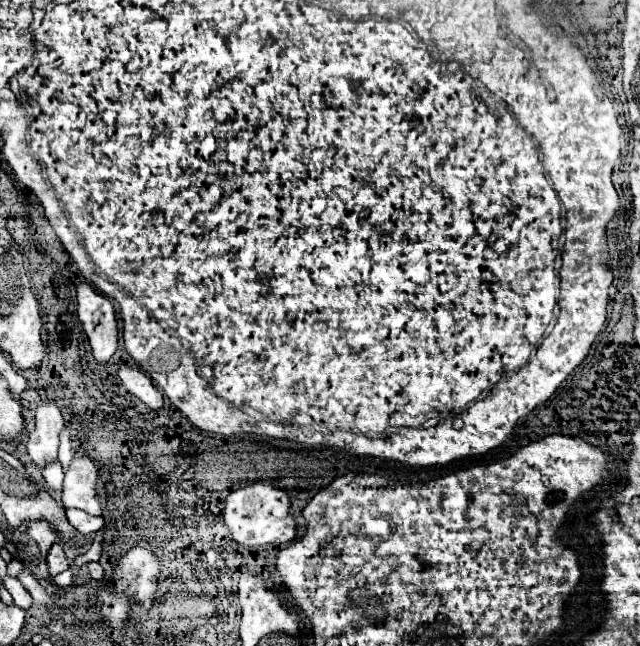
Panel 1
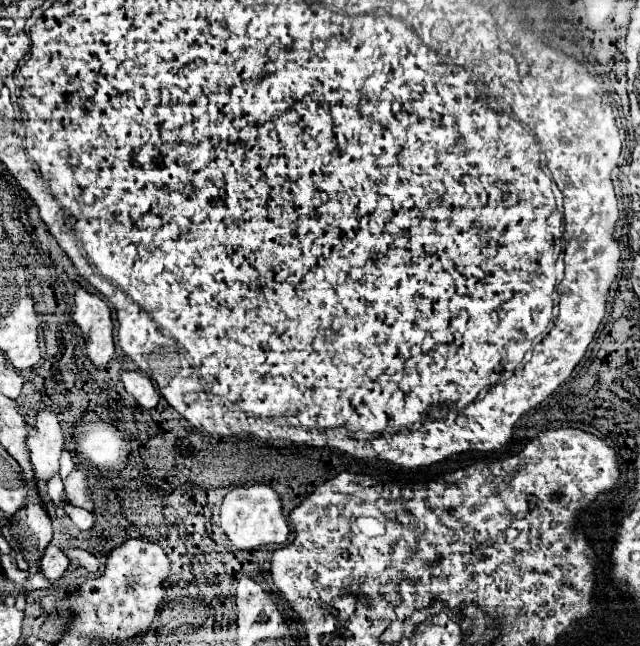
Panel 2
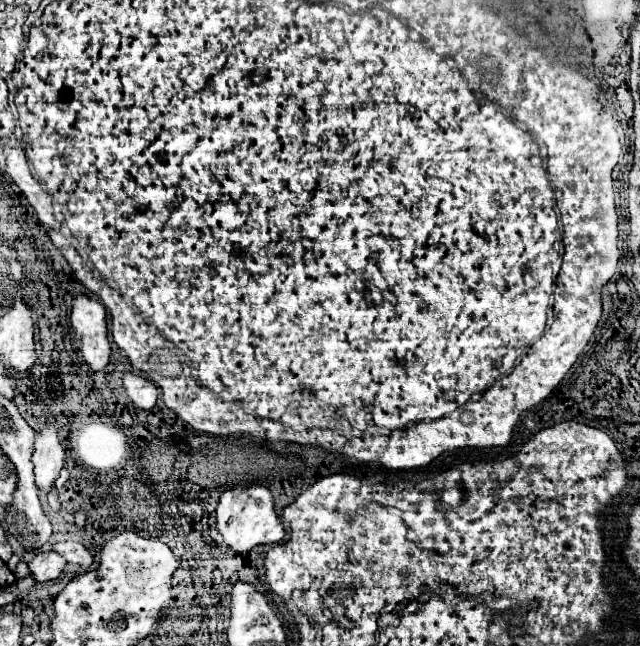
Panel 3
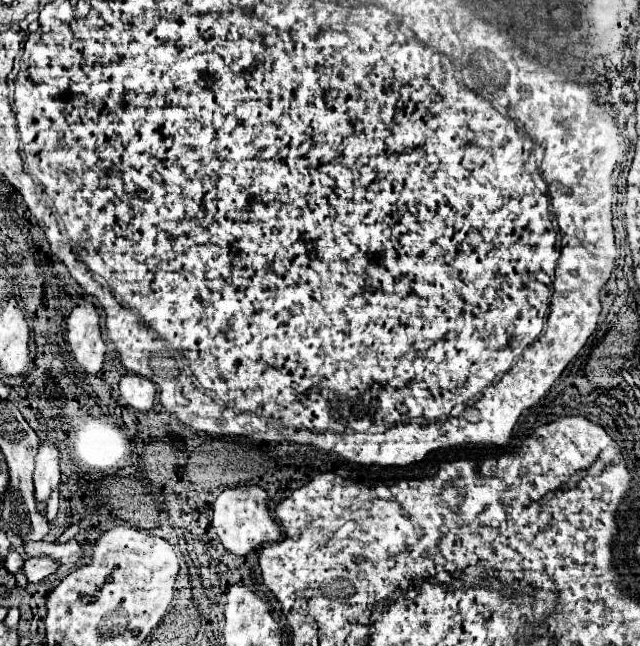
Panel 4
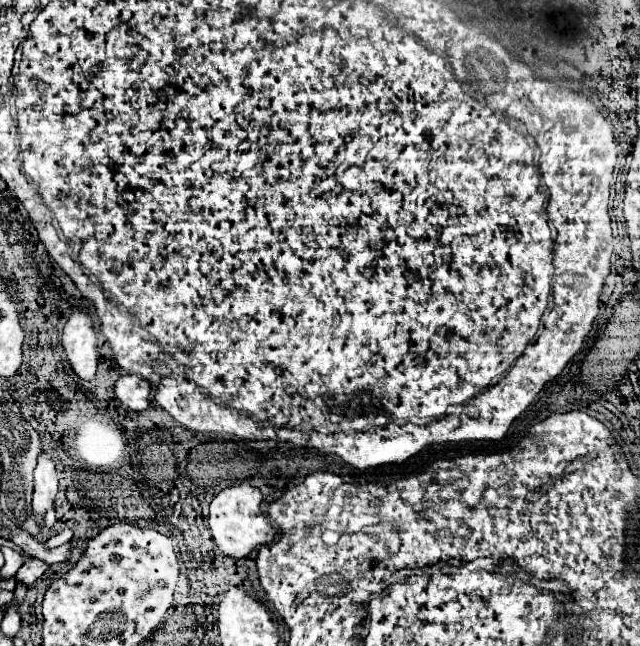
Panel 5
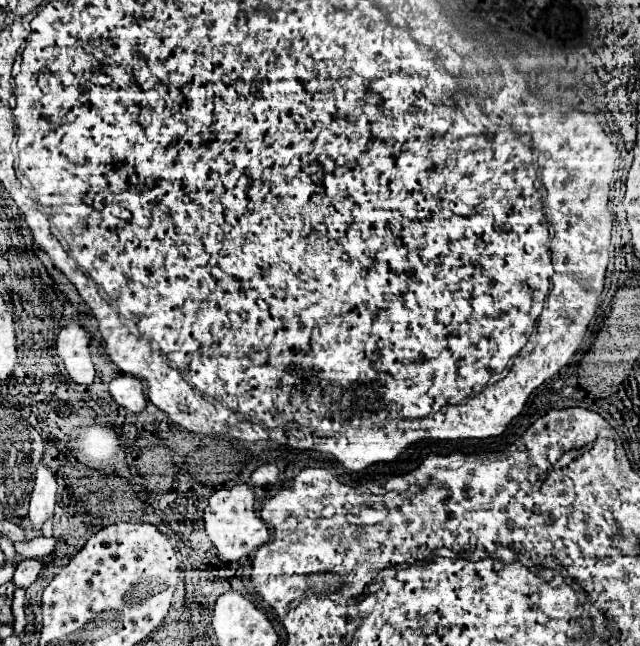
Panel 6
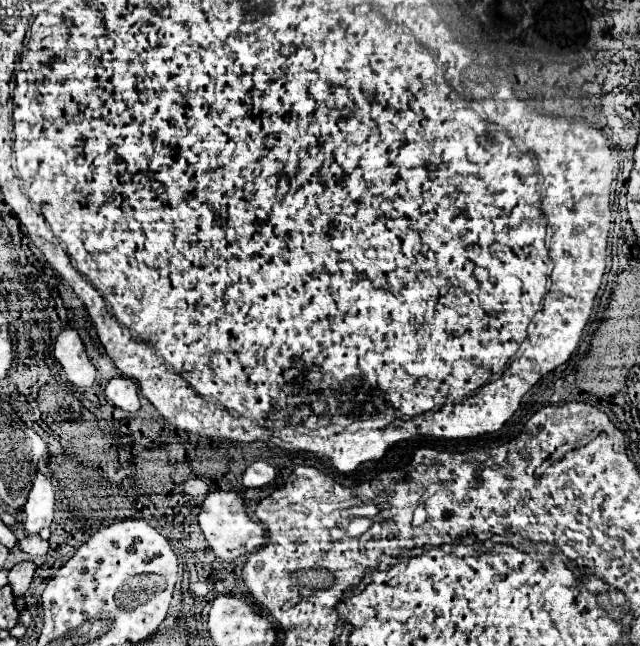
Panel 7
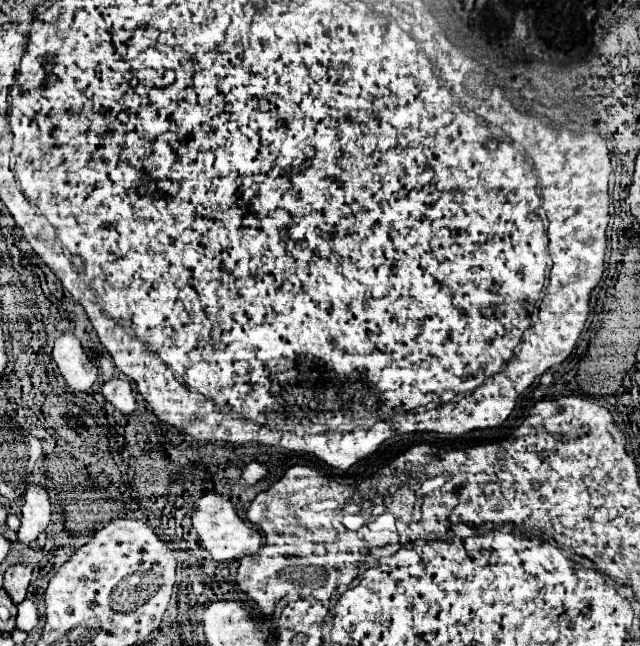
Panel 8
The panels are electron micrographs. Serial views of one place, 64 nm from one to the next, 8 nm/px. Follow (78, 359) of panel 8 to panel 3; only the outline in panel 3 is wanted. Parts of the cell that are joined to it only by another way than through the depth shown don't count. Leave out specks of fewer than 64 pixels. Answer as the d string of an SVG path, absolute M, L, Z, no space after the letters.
M78 296L72 308L70 326L74 330L74 338L82 344L76 348L78 354L92 370L102 370L110 358L104 306L94 298Z

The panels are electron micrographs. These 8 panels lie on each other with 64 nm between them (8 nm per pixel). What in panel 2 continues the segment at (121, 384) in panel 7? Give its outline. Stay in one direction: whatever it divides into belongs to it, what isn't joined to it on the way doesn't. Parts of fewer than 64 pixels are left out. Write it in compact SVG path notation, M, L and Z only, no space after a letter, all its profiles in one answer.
M124 372L122 382L124 382L126 392L130 392L142 408L154 408L158 404L160 400L158 390L154 388L152 380L142 376L140 372Z

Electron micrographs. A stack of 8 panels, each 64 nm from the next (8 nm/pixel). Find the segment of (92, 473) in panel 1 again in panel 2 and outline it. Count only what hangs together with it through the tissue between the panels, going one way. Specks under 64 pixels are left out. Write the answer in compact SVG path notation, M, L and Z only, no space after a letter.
M88 464L84 466L78 466L70 472L70 476L64 480L64 492L66 492L66 498L70 504L74 506L82 506L86 510L94 510L94 504L88 496L88 482L86 482L86 476L88 476Z

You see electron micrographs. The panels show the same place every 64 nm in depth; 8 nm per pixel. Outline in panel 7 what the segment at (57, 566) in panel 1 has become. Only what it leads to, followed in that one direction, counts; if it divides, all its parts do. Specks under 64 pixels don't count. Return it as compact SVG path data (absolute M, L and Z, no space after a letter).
M20 562L14 568L10 568L10 572L8 572L8 586L12 588L12 594L16 598L22 598L24 592L28 590L34 570L36 570L34 562Z

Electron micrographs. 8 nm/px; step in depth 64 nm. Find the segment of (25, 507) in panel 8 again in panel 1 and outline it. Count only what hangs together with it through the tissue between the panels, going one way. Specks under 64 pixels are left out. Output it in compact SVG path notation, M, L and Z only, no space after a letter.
M40 404L36 410L34 422L36 426L28 434L26 450L32 462L44 470L48 466L48 460L58 458L60 432L64 428L64 418L54 404Z

